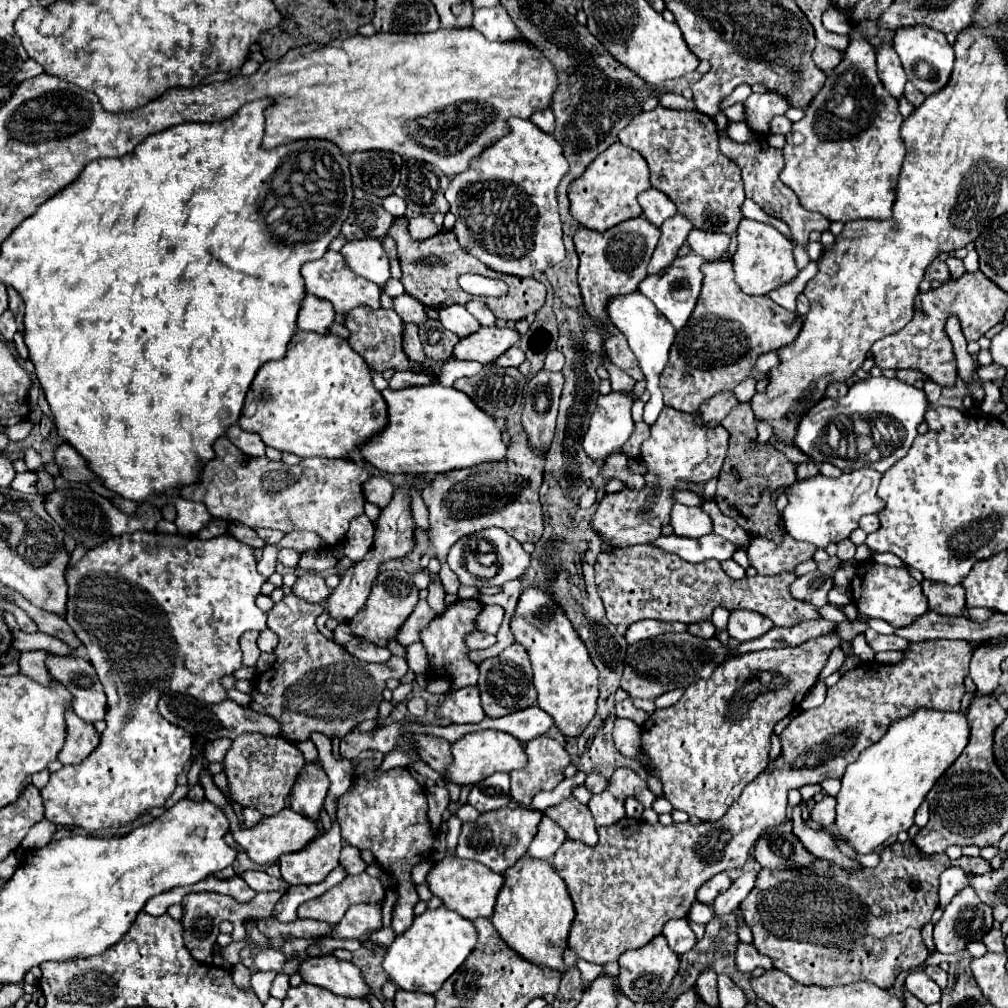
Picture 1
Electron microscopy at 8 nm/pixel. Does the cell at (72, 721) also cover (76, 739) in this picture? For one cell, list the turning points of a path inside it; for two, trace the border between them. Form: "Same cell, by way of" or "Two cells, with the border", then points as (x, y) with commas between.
Same cell, by way of (75, 730)

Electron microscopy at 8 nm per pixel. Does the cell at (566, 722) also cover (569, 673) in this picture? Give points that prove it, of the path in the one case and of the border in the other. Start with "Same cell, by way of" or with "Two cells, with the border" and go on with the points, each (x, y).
Same cell, by way of (559, 681)

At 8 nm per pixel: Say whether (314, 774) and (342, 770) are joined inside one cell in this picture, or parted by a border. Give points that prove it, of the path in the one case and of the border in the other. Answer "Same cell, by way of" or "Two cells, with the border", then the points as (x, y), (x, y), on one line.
Two cells, with the border (318, 761), (318, 763), (322, 764), (330, 778), (330, 788), (328, 789), (324, 806)

